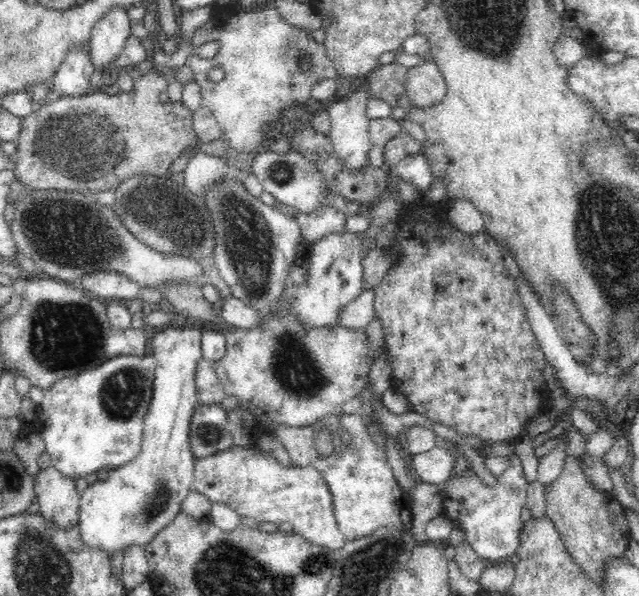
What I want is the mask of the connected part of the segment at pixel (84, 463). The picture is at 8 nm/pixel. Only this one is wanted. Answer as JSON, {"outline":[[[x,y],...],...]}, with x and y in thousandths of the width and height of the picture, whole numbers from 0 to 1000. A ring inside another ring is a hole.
{"outline":[[[239,597],[175,599],[146,619],[91,634],[77,653],[69,654],[56,696],[67,713],[63,730],[81,782],[102,800],[119,805],[155,789],[183,789],[213,770],[221,757],[224,710],[238,671],[244,616]]]}

